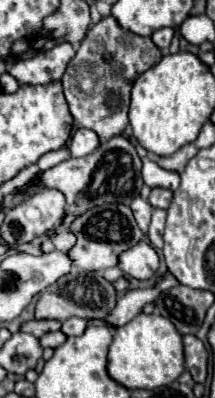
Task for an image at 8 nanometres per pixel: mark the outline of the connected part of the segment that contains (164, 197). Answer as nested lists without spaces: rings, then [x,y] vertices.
[[[152,188],[148,202],[150,202],[154,208],[166,210],[166,208],[170,206],[170,202],[172,202],[172,190],[166,190],[166,188]]]

